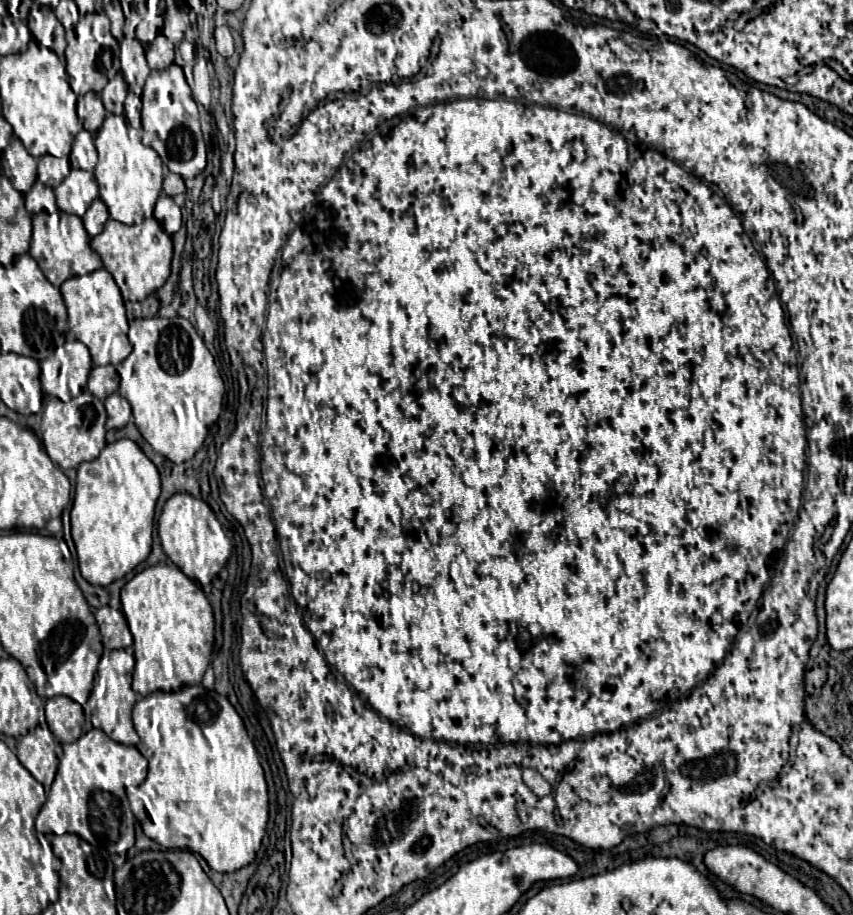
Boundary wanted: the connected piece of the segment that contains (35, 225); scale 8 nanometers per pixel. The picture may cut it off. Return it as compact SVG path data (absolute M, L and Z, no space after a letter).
M56 211L56 213L31 214L31 219L30 255L36 259L42 273L54 287L60 287L66 279L74 275L88 275L102 267L102 261L98 259L98 253L90 247L90 235L86 233L82 219L78 215Z

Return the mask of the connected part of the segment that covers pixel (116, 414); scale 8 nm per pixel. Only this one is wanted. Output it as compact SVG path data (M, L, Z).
M112 393L112 395L106 397L104 405L106 405L106 413L108 413L106 427L108 427L108 429L120 429L120 427L126 427L126 423L130 421L130 415L132 415L130 403L128 403L122 395Z

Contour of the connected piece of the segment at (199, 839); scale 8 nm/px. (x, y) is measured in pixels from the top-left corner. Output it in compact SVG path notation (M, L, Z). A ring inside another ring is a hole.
M202 685L169 693L156 691L134 705L132 719L141 739L138 750L150 763L146 781L128 793L128 801L136 819L144 827L144 833L166 849L188 849L202 855L214 871L232 873L246 867L256 857L266 831L268 791L258 753L230 701Z

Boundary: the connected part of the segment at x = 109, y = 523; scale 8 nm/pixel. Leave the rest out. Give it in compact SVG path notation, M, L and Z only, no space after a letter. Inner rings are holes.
M132 439L108 443L94 461L78 467L72 503L72 539L78 553L82 577L106 587L134 571L152 551L154 507L160 497L160 475L156 465Z

